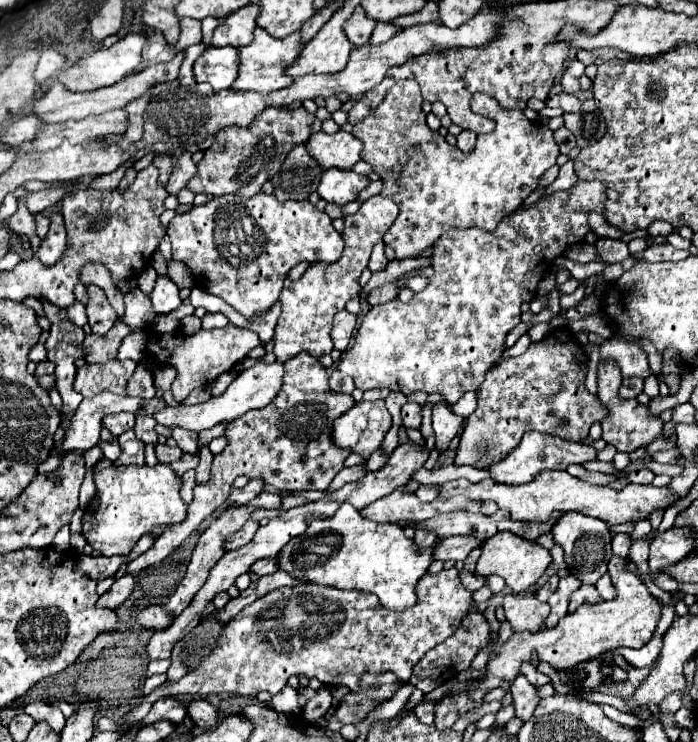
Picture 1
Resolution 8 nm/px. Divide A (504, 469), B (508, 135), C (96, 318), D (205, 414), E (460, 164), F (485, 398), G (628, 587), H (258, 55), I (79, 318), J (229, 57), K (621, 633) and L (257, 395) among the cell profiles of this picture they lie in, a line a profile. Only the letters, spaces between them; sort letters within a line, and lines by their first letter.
A
B E
C
D L
F
G K
H
I
J

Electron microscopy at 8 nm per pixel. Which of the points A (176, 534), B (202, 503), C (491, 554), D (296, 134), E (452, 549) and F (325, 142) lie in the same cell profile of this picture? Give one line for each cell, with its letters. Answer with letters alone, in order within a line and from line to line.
A B
C
D
E
F

